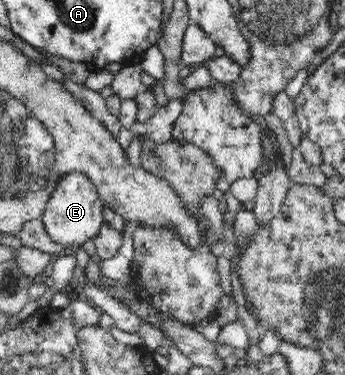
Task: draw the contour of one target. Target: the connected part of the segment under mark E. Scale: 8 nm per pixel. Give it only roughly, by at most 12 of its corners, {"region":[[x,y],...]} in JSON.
{"region":[[66,175],[43,210],[48,237],[80,247],[101,232],[87,175]]}

